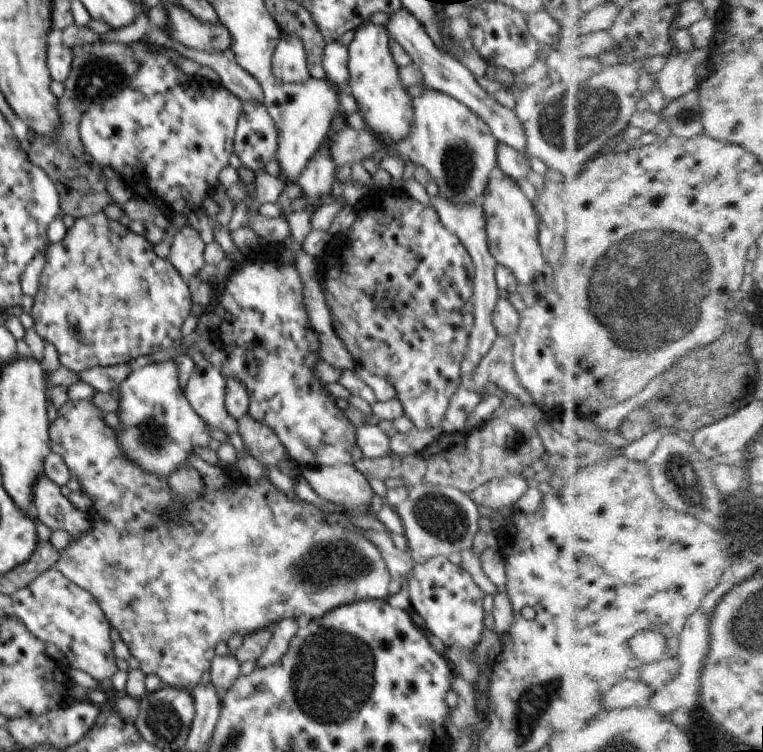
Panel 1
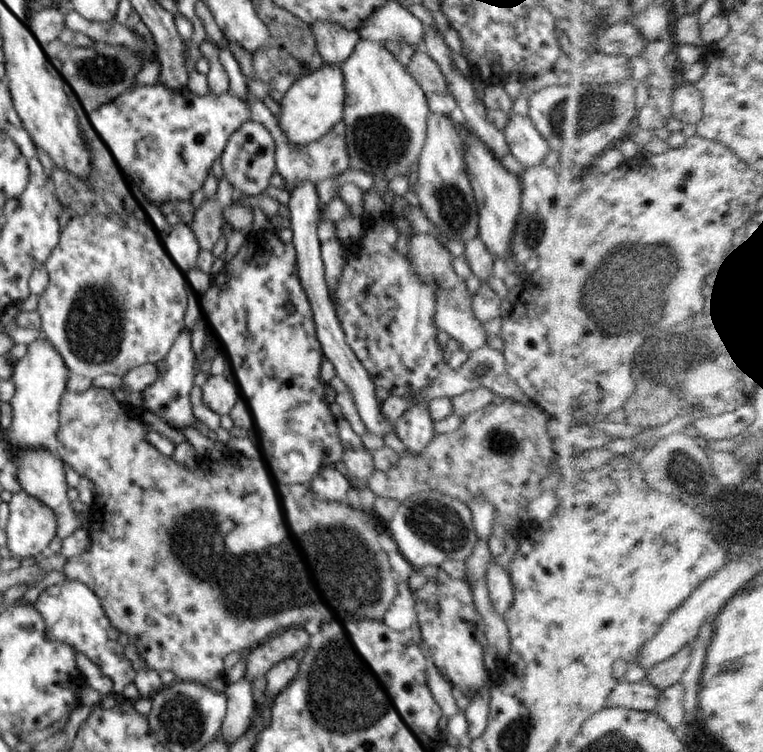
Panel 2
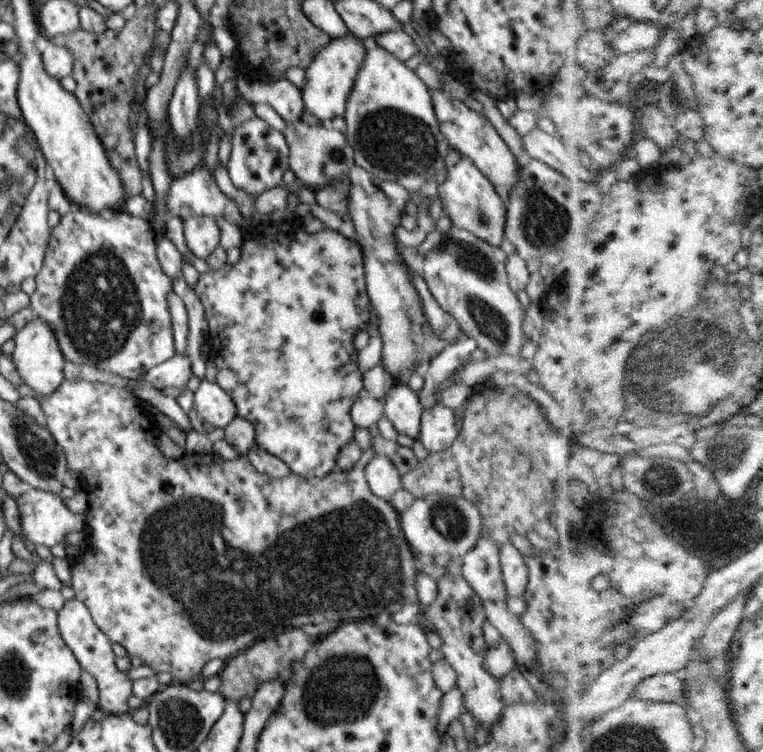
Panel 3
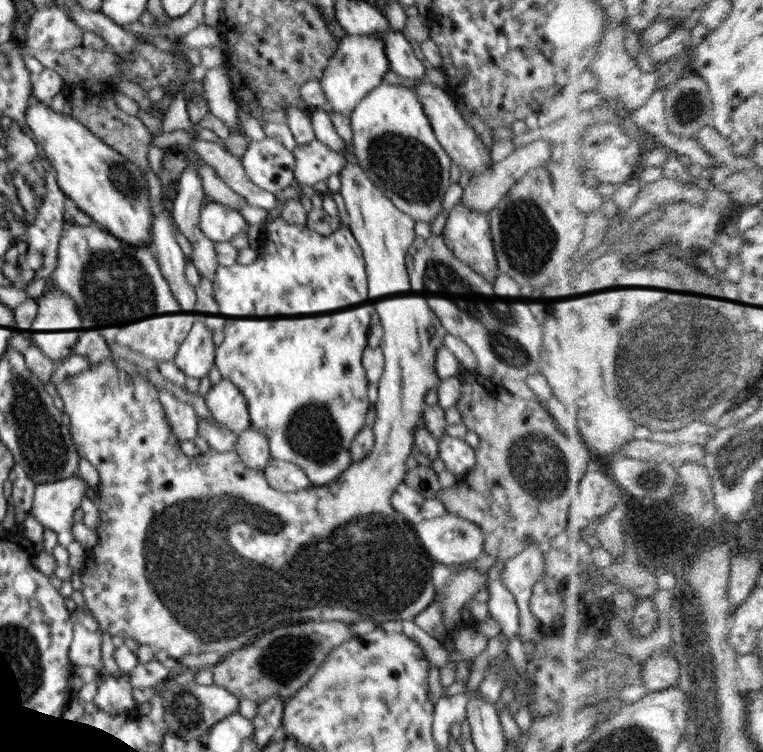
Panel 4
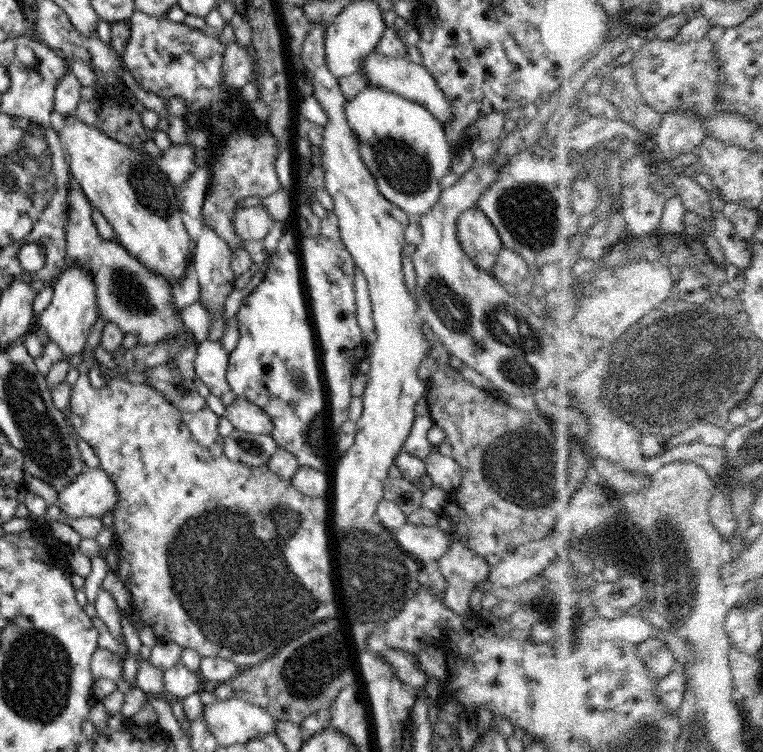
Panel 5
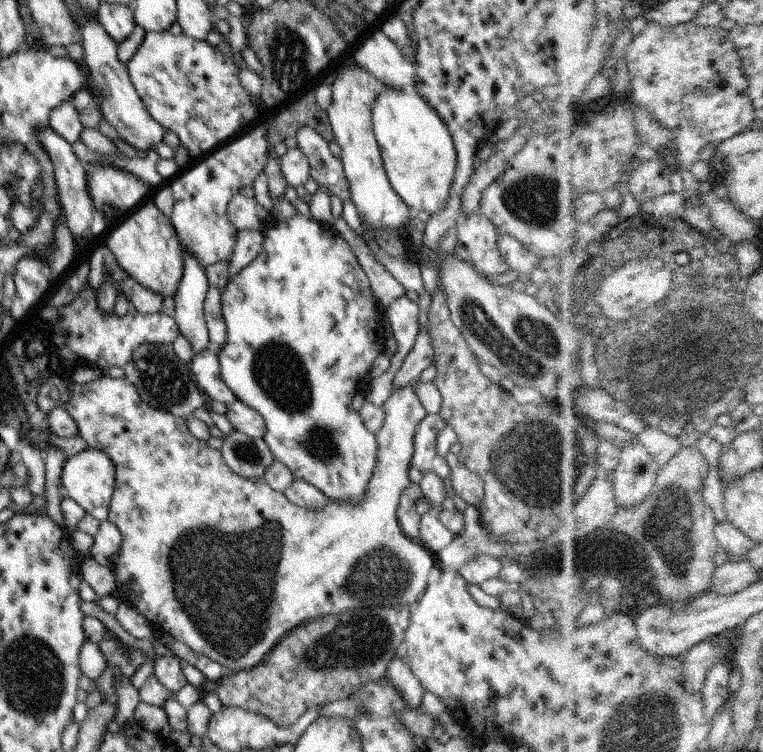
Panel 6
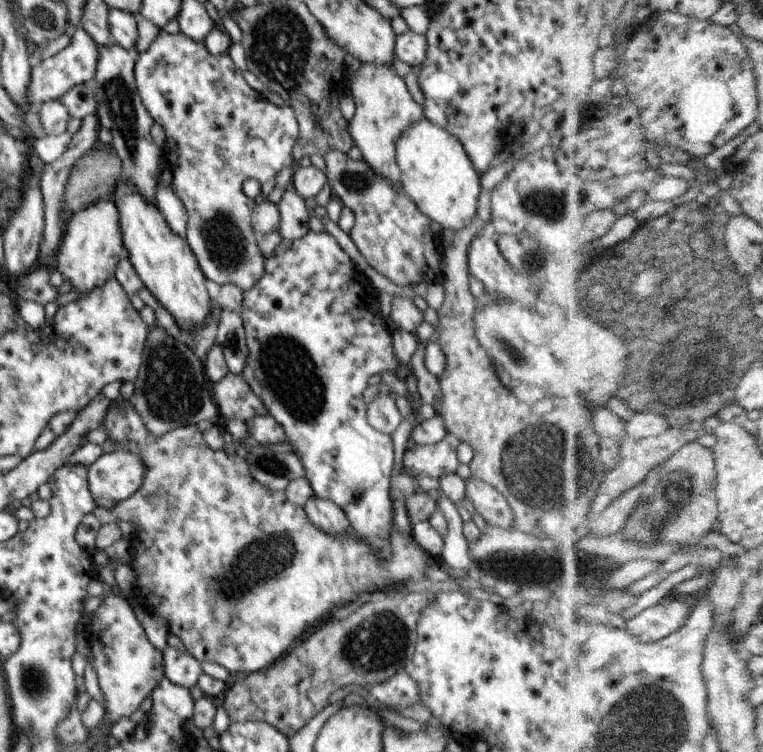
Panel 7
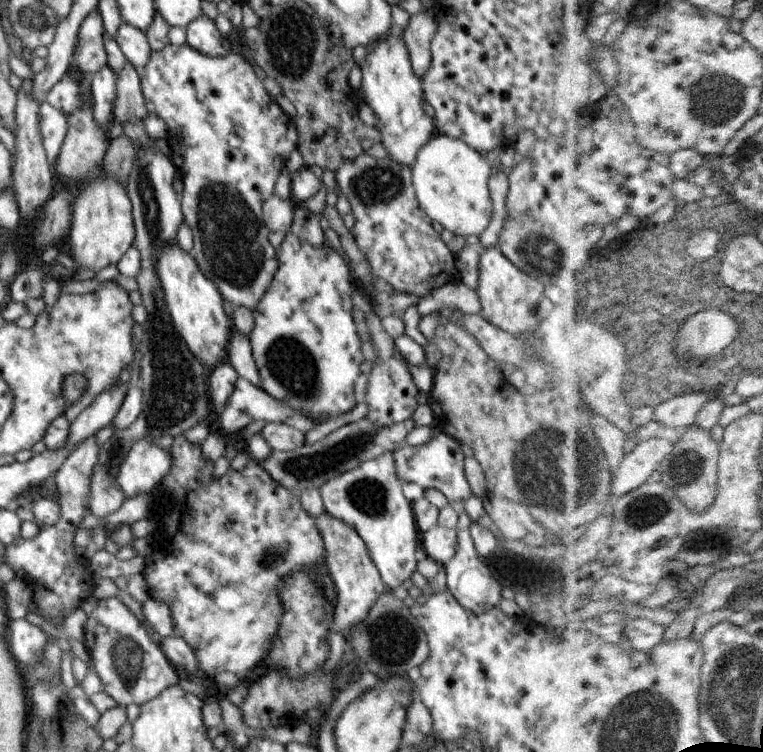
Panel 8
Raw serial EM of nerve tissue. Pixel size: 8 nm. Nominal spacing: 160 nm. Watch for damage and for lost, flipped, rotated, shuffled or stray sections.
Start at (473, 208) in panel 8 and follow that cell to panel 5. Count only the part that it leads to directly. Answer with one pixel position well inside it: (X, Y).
(406, 145)

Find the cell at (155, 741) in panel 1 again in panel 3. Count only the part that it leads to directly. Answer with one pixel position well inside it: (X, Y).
(181, 719)

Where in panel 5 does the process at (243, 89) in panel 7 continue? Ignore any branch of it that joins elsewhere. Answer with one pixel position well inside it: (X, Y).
(169, 59)

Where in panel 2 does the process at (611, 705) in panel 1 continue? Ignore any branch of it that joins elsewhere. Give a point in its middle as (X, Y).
(646, 696)

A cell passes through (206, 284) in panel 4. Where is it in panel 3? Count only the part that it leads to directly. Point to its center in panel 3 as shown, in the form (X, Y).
(199, 326)

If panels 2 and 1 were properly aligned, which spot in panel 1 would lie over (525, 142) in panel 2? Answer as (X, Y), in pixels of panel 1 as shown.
(528, 142)

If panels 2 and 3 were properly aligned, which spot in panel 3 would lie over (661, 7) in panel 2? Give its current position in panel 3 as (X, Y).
(650, 5)

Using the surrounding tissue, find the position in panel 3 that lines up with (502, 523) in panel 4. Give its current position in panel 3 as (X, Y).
(488, 517)

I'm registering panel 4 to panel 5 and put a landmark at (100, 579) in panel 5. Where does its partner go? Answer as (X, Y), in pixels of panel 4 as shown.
(86, 571)

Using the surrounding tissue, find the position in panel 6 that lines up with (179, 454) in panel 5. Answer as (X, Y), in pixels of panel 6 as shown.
(161, 447)

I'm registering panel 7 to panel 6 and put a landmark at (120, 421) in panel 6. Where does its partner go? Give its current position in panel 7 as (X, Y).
(130, 431)

